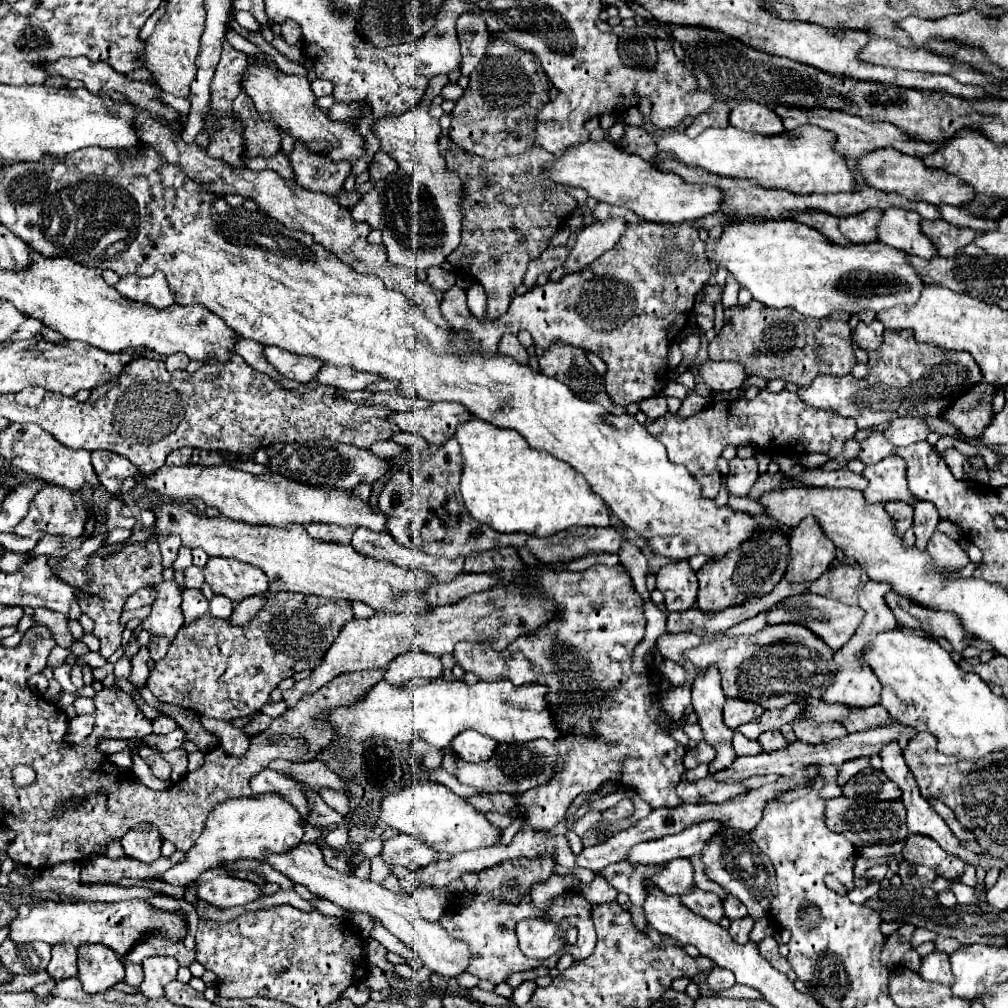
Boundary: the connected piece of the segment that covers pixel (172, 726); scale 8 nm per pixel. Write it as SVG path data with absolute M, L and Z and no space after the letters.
M160 716L154 724L154 730L152 730L152 734L170 734L172 730L176 730L178 728L178 724L172 720L172 718L168 718L168 716Z

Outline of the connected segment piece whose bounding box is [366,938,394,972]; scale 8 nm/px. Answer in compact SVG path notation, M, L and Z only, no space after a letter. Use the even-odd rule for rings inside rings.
M368 940L366 942L366 960L372 964L372 966L376 966L376 968L380 968L382 972L388 972L388 970L394 970L394 964L390 964L388 960L386 960L386 948L378 942L378 940Z

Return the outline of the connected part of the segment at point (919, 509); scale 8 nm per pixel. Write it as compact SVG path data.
M918 502L914 506L914 534L916 534L916 546L926 550L928 540L936 532L936 526L940 522L940 516L936 512L934 504Z

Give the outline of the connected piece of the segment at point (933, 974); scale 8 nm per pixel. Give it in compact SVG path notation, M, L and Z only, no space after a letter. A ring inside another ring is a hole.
M932 952L930 956L922 958L922 966L918 974L928 980L928 982L938 982L938 984L952 984L952 972L950 972L950 956L946 952Z

